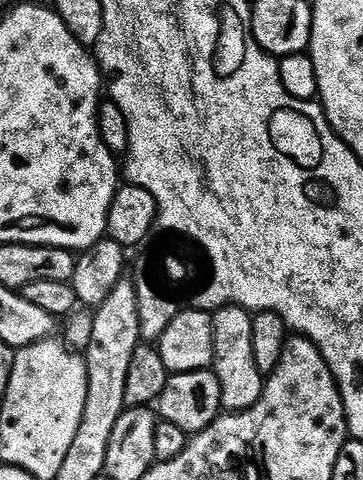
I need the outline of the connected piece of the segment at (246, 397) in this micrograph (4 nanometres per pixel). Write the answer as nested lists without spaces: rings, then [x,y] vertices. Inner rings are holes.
[[[227,305],[224,309],[214,310],[211,322],[213,323],[213,372],[217,375],[217,383],[221,383],[221,395],[223,396],[224,410],[232,413],[242,413],[245,409],[252,409],[261,399],[265,384],[265,374],[257,367],[257,359],[253,356],[253,313],[250,309],[242,309],[239,305]]]

